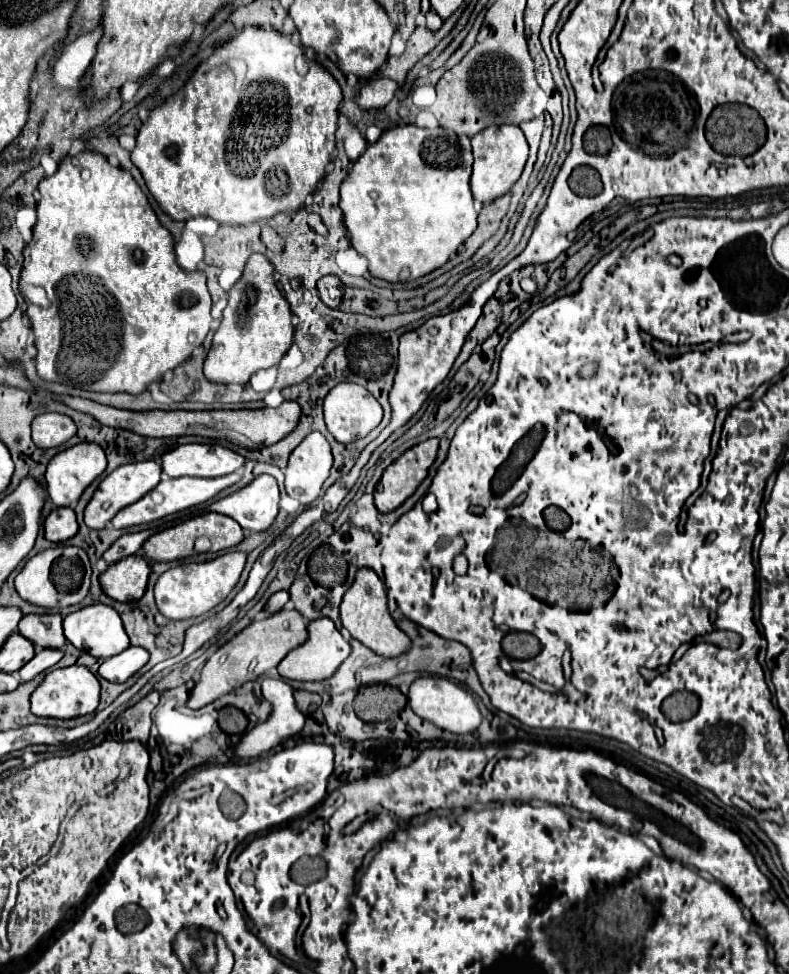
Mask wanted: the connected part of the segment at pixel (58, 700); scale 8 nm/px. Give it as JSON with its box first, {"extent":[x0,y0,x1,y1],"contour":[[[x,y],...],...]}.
{"extent":[31,666,99,718],"contour":[[[67,666],[53,670],[45,676],[45,680],[31,694],[31,712],[39,718],[75,718],[83,714],[95,712],[99,706],[99,680],[85,666]]]}

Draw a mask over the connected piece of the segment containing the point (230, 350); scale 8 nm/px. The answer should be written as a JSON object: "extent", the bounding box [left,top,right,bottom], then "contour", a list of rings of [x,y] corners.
{"extent":[203,254,293,386],"contour":[[[253,254],[247,260],[243,276],[229,290],[229,302],[223,310],[221,324],[213,336],[211,350],[205,358],[203,374],[211,382],[241,384],[245,386],[261,368],[279,366],[283,354],[293,344],[293,324],[289,302],[281,296],[275,278],[275,270],[263,254]]]}

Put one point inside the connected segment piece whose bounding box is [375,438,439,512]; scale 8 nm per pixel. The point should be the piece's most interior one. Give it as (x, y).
(400, 480)

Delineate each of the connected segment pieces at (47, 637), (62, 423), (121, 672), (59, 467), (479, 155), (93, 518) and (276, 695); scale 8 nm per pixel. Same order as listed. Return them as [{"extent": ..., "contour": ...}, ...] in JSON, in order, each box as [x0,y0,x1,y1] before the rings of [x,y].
[{"extent":[19,614,67,648],"contour":[[[59,614],[23,616],[19,622],[19,634],[39,648],[63,648],[67,642],[63,636]]]},{"extent":[33,414,75,448],"contour":[[[41,414],[33,422],[33,442],[39,448],[57,448],[75,436],[75,422],[65,414]]]},{"extent":[99,646,147,682],"contour":[[[129,646],[117,656],[107,658],[99,666],[99,674],[109,682],[127,682],[135,672],[139,672],[147,664],[147,660],[147,650],[143,650],[141,646]]]},{"extent":[45,444,107,508],"contour":[[[77,444],[77,446],[71,446],[63,452],[59,452],[55,458],[51,458],[49,466],[47,466],[47,472],[45,472],[45,480],[47,480],[47,494],[51,498],[51,502],[55,506],[69,506],[69,508],[75,508],[75,504],[79,502],[83,490],[99,476],[103,474],[103,470],[107,468],[107,458],[103,454],[103,448],[101,446],[95,446],[95,444]]]},{"extent":[471,126,529,204],"contour":[[[491,126],[481,130],[471,138],[473,144],[473,174],[471,174],[471,192],[473,198],[481,204],[489,204],[495,198],[507,194],[511,186],[519,180],[523,166],[527,162],[529,146],[525,134],[519,126]]]},{"extent":[85,460,161,530],"contour":[[[147,460],[147,462],[133,462],[127,466],[119,466],[117,470],[113,470],[95,490],[93,498],[89,500],[87,508],[85,508],[85,524],[93,530],[105,528],[111,518],[125,506],[137,502],[139,498],[143,498],[147,492],[151,492],[157,484],[161,482],[161,464],[155,460]]]},{"extent":[233,678,305,760],"contour":[[[265,678],[261,682],[261,690],[263,690],[263,696],[265,700],[271,704],[271,714],[269,718],[265,720],[265,724],[257,724],[253,730],[245,732],[241,736],[241,740],[233,746],[233,754],[235,758],[241,758],[241,760],[247,760],[247,758],[257,758],[261,756],[263,752],[275,748],[277,744],[281,744],[283,740],[291,738],[291,736],[297,736],[305,724],[305,716],[301,714],[301,710],[297,708],[295,704],[295,698],[293,698],[293,688],[289,686],[287,680],[275,680],[275,678]]]}]

